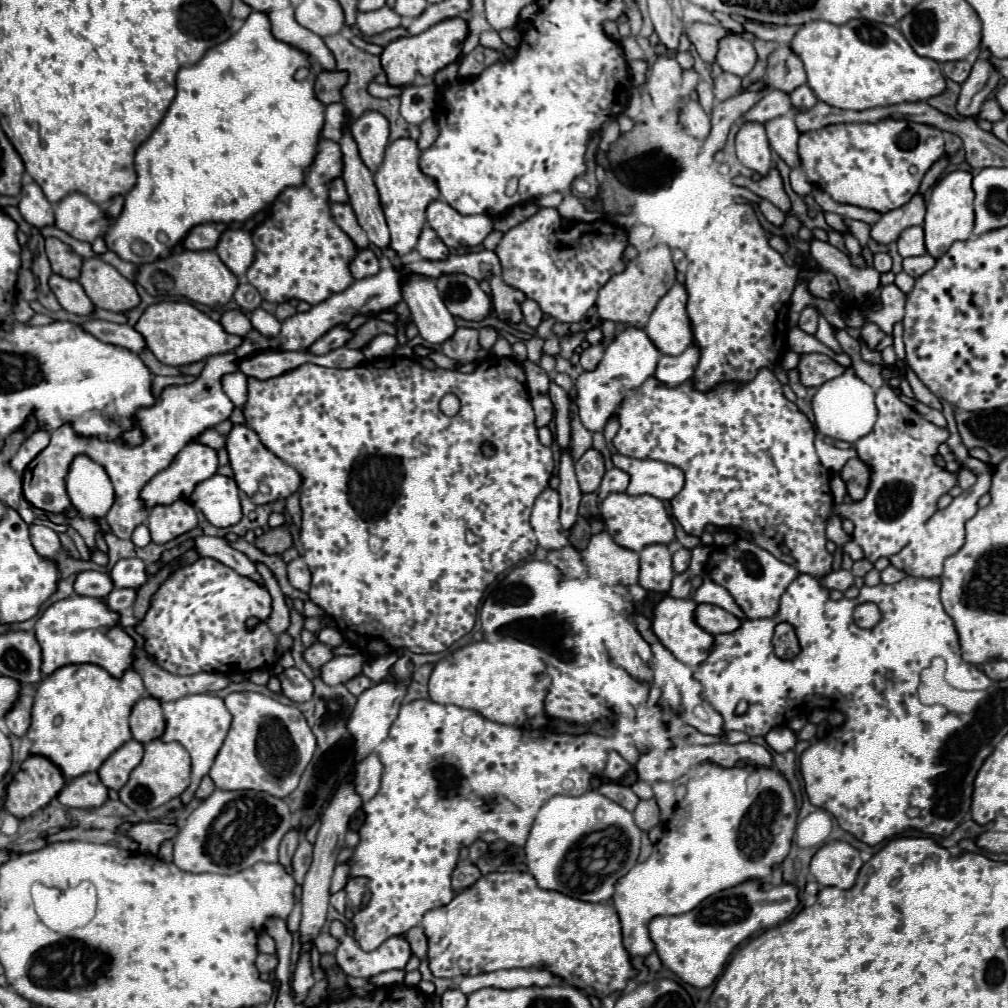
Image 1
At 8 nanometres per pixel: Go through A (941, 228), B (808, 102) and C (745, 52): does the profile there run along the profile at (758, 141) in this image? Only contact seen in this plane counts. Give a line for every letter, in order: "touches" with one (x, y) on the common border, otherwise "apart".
A: apart
B: apart
C: apart

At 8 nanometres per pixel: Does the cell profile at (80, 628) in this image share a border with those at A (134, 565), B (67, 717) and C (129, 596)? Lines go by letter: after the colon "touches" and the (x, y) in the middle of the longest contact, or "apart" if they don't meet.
A: apart
B: touches (94, 665)
C: touches (110, 608)

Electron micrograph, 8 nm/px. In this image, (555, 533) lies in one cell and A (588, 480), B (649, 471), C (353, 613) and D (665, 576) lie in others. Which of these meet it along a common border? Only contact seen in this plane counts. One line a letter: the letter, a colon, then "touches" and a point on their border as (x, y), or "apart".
A: apart
B: apart
C: touches (530, 514)
D: apart

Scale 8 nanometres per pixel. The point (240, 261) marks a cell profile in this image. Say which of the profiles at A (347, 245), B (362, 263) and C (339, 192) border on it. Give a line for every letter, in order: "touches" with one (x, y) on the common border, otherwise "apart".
A: touches (254, 252)
B: apart
C: apart

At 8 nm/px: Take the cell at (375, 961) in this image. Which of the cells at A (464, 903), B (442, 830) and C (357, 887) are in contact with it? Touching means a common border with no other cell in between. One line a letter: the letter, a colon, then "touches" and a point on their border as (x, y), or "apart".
A: apart
B: touches (377, 947)
C: apart

